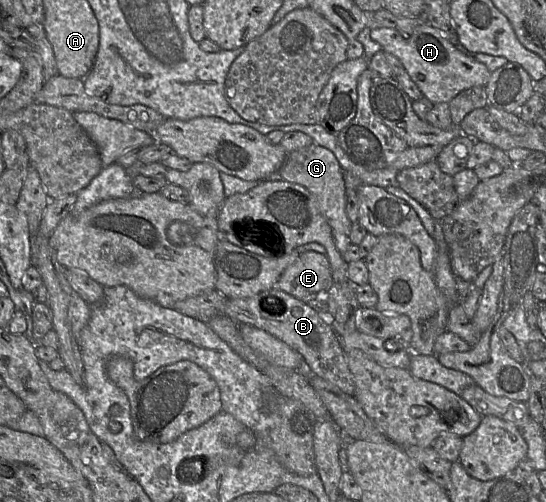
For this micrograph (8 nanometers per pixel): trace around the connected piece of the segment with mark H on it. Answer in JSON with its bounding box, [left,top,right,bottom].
[370,22,491,104]

